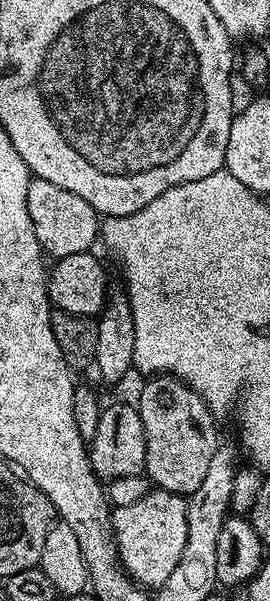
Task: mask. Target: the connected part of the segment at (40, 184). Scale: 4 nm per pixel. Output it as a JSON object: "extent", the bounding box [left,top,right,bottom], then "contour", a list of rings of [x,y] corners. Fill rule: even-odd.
{"extent":[27,177,98,259],"contour":[[[30,177],[27,188],[27,212],[31,212],[31,224],[35,224],[35,236],[42,251],[50,259],[84,254],[94,249],[93,241],[95,243],[98,241],[97,211],[91,204],[87,204],[87,200],[83,200],[83,196],[75,196],[75,192],[67,192],[67,188],[51,184],[51,180]]]}

